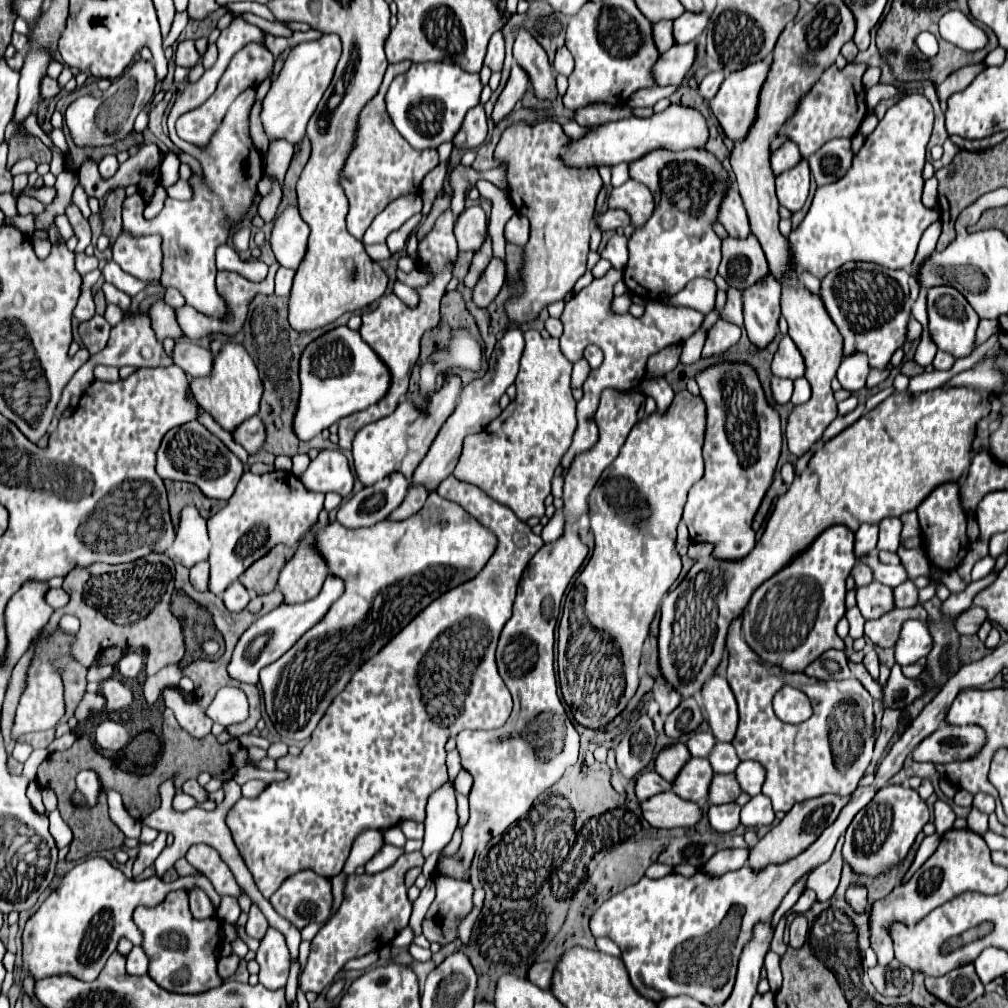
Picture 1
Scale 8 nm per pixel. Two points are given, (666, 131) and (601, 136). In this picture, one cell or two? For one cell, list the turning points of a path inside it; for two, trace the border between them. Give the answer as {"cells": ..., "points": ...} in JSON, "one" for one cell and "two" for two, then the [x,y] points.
{"cells":"one","points":[[624,143]]}

